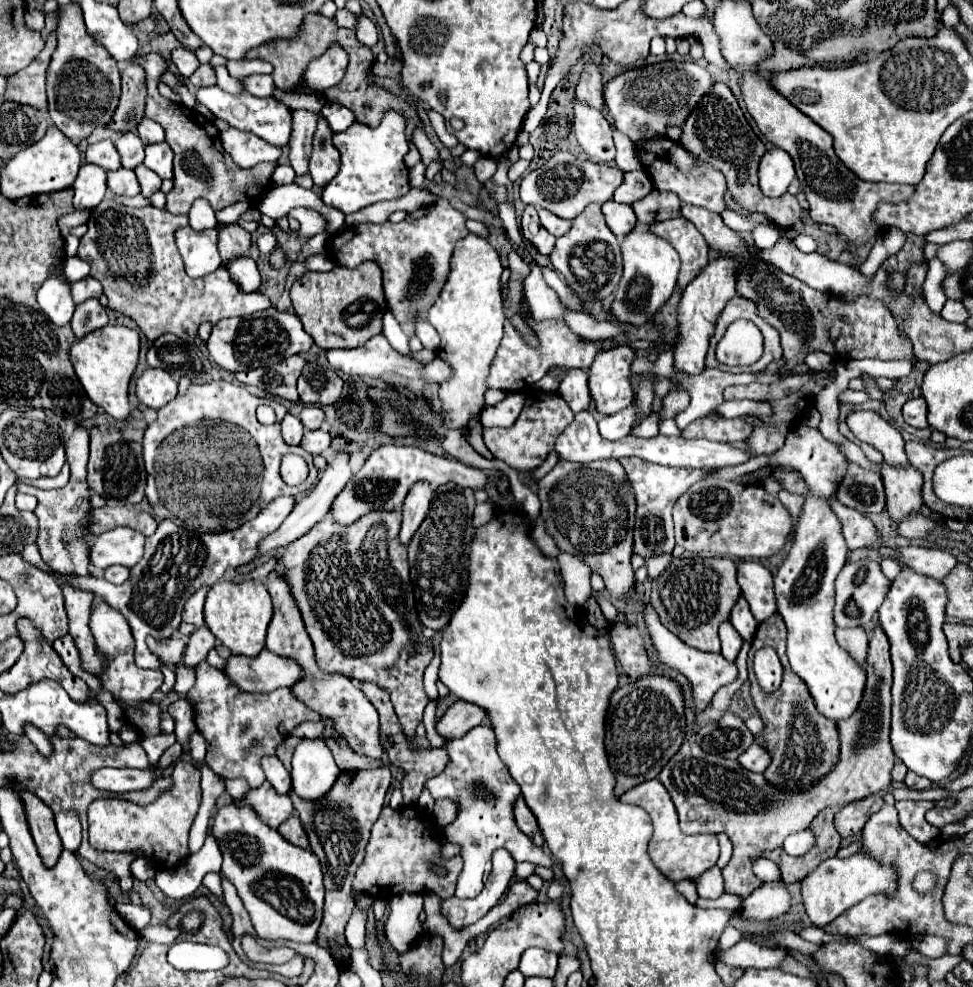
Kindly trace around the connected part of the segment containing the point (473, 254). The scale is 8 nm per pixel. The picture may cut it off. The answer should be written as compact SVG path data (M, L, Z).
M467 234L455 244L449 278L435 304L429 308L427 320L441 336L439 348L443 354L439 354L439 358L443 358L453 370L451 376L439 386L441 414L447 430L467 428L469 422L485 408L489 366L501 342L505 322L499 286L501 274L503 266L499 254L489 240L477 234Z

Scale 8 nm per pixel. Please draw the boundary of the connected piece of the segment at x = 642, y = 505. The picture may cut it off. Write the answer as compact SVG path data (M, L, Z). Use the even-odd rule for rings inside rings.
M621 458L619 464L625 468L627 478L635 490L635 532L633 532L633 554L641 558L653 558L661 554L671 554L675 548L673 538L673 520L671 520L671 508L691 484L703 480L707 476L707 470L695 470L695 468L671 468L671 466L657 466L653 462L645 462L641 458Z

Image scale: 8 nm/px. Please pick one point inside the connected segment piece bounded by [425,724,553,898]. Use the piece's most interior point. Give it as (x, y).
(475, 779)

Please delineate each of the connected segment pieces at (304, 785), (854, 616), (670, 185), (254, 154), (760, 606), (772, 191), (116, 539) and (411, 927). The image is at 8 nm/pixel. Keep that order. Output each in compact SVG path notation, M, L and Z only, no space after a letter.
M323 738L301 740L293 754L293 792L307 802L317 802L329 794L341 770Z
M861 558L857 562L847 562L843 566L843 570L839 572L839 576L835 580L835 588L837 588L835 624L843 626L843 628L851 628L851 626L865 626L867 622L871 622L873 614L879 610L879 606L885 602L885 598L889 594L891 580L881 572L879 562Z
M667 138L647 140L645 144L639 146L639 156L641 156L643 168L651 174L653 186L657 190L671 190L681 198L681 202L697 204L717 214L725 210L723 194L727 188L725 188L725 178L721 176L721 172L709 168L707 164L701 164L699 160L693 160L693 156L689 156L689 152L683 152L683 148L677 142L667 140Z
M229 128L227 132L223 132L221 144L225 152L233 158L233 162L241 168L253 168L261 162L275 164L281 156L281 148L265 144L265 140L253 136L251 132L241 132L237 128Z
M739 560L737 562L737 580L745 600L757 622L767 620L775 614L775 596L773 596L773 576L761 562Z
M779 148L767 150L759 162L759 186L763 194L771 198L785 194L793 178L795 168L791 156Z
M115 528L95 538L89 560L95 568L105 570L107 566L121 565L131 568L143 556L145 536L131 528Z
M403 893L391 900L391 916L385 924L385 934L397 952L409 950L424 930L419 921L424 894Z

